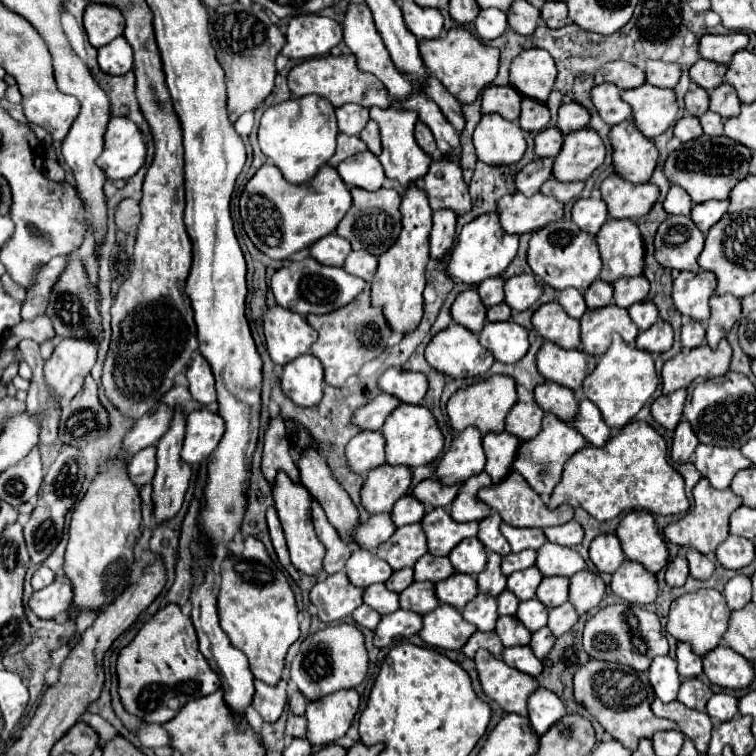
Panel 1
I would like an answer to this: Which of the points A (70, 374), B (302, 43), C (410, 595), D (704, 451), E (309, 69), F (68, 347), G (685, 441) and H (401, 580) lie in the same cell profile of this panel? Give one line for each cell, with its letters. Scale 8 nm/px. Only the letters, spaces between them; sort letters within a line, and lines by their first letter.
A F
B
C
D
E
G
H

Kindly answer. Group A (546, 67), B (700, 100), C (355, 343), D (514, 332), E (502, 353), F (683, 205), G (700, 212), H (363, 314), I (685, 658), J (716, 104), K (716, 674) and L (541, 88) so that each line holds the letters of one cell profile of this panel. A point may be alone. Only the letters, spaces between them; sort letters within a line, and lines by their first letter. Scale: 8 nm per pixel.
A L
B
C H
D E
F
G
I
J
K

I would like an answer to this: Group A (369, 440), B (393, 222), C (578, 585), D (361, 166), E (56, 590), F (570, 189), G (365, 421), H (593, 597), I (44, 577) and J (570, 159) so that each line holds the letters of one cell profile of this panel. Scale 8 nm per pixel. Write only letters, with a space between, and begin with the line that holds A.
A
B
C H
D
E
F
G
I
J

